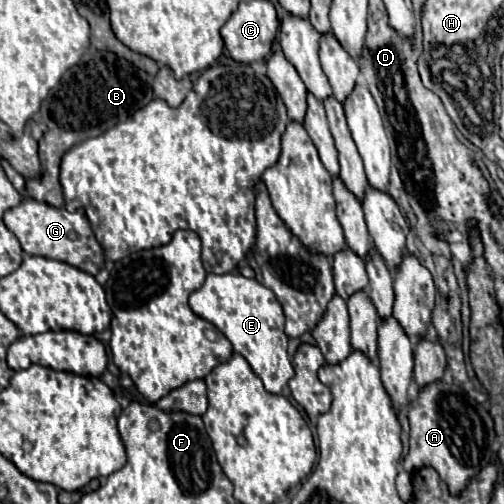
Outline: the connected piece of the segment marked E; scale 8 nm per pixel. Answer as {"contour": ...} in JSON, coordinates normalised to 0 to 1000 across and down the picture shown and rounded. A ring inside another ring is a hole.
{"contour":[[[417,542],[409,562],[377,585],[377,613],[393,629],[429,645],[456,673],[464,696],[496,720],[536,780],[560,780],[583,744],[583,728],[567,696],[571,669],[563,661],[563,621],[536,573],[508,554],[488,554],[476,542]]]}

